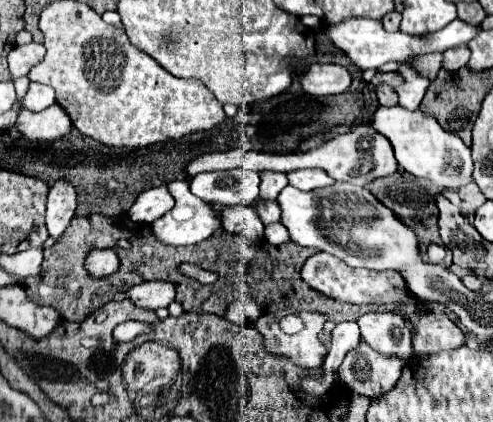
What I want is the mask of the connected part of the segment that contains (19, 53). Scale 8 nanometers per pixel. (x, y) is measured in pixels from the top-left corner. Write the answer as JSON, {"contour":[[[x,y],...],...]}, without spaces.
{"contour":[[[29,43],[29,45],[17,45],[9,53],[9,71],[11,77],[17,79],[21,75],[27,75],[31,67],[35,67],[45,55],[45,47],[41,43]]]}

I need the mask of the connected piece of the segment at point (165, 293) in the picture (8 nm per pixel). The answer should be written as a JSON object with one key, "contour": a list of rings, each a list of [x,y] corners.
{"contour":[[[147,281],[131,287],[127,291],[127,299],[135,303],[135,307],[155,311],[159,307],[167,307],[175,299],[175,285],[169,281]]]}

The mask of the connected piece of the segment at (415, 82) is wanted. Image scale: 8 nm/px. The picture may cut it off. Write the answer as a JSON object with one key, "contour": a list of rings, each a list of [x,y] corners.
{"contour":[[[403,65],[399,69],[399,73],[405,77],[405,83],[401,87],[397,87],[399,105],[403,105],[403,109],[407,109],[407,111],[417,111],[421,105],[421,99],[425,95],[425,89],[429,87],[429,79],[419,77],[409,65]]]}

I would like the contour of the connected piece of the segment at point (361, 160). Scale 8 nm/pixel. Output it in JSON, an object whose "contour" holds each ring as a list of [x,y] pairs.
{"contour":[[[359,125],[353,131],[337,135],[335,139],[331,139],[307,153],[269,155],[269,153],[257,153],[257,151],[249,151],[249,149],[231,149],[225,153],[205,153],[205,155],[195,157],[185,167],[185,175],[187,175],[187,179],[191,179],[197,173],[223,171],[223,169],[233,169],[233,167],[245,167],[245,169],[253,169],[253,171],[271,169],[271,171],[281,171],[281,173],[289,173],[289,171],[305,169],[305,167],[319,167],[319,169],[325,169],[333,179],[347,181],[353,185],[367,185],[379,177],[397,173],[397,161],[393,157],[393,149],[391,149],[391,143],[387,141],[387,137],[383,137],[381,133],[371,129],[371,125]]]}

